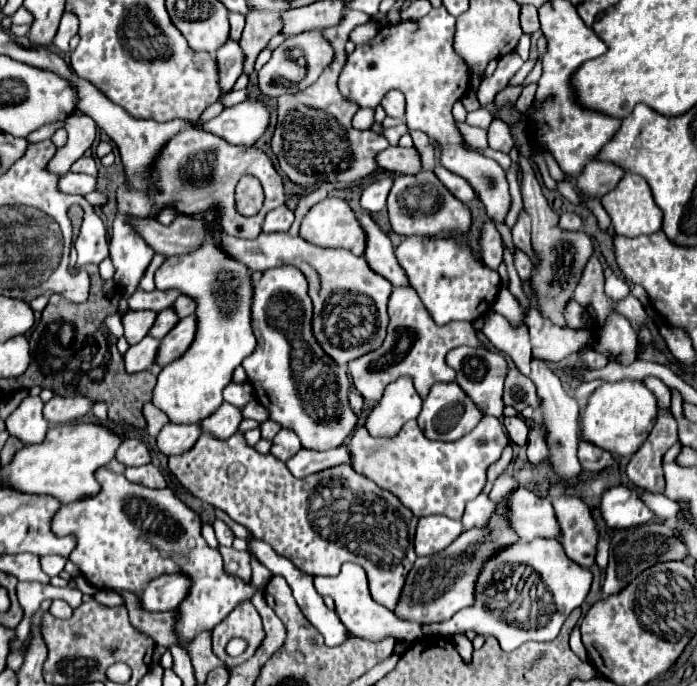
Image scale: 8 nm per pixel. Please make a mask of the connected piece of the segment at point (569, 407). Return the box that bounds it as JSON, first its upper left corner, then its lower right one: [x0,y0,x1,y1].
[529,358,582,480]

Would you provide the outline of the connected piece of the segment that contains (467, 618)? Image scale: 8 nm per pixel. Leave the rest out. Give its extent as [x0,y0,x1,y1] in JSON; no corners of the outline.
[421,538,592,652]

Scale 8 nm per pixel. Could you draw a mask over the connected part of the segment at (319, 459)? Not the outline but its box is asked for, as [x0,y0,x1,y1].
[286,446,350,478]

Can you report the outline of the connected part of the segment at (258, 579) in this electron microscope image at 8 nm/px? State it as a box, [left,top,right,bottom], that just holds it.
[252,558,270,586]

